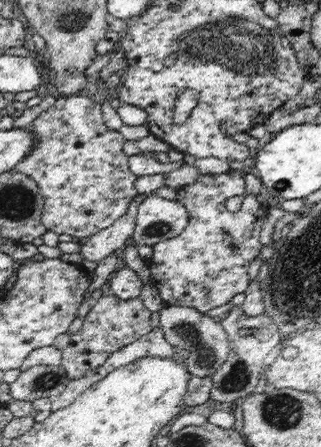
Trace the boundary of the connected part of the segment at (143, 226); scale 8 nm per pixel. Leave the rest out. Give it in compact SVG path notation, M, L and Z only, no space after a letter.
M145 194L138 205L136 228L131 237L135 245L155 245L180 236L188 224L188 209L177 200Z

